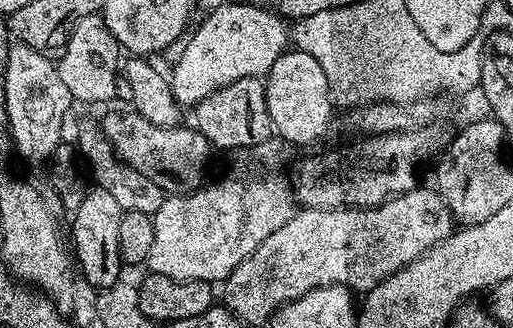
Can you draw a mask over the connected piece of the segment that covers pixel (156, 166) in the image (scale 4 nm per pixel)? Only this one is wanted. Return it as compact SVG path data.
M111 111L103 119L103 138L109 141L120 159L125 160L137 173L145 173L153 185L162 187L164 192L179 193L184 189L194 189L204 182L203 170L211 159L213 148L209 140L194 126L176 125L162 127L145 121L138 111Z

